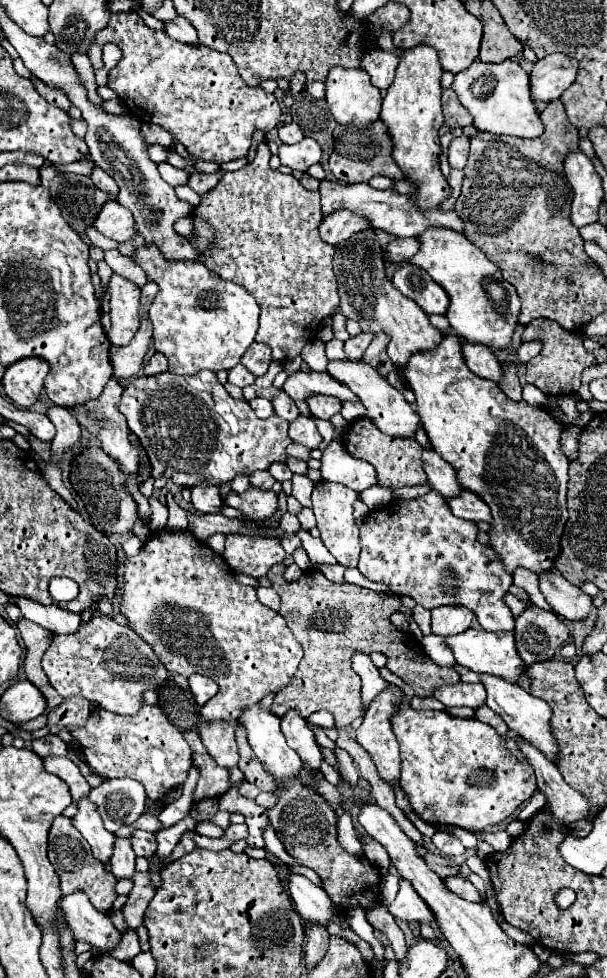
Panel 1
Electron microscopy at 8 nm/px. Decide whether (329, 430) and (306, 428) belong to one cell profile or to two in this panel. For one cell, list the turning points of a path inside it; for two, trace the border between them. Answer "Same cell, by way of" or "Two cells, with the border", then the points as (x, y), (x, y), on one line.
Two cells, with the border (311, 415), (312, 418), (314, 418), (318, 431), (323, 438), (323, 441), (320, 444), (319, 449)

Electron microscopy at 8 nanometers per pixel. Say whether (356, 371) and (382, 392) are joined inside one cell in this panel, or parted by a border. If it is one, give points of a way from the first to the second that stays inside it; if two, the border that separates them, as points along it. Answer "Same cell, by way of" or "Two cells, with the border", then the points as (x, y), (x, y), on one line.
Same cell, by way of (369, 382)

